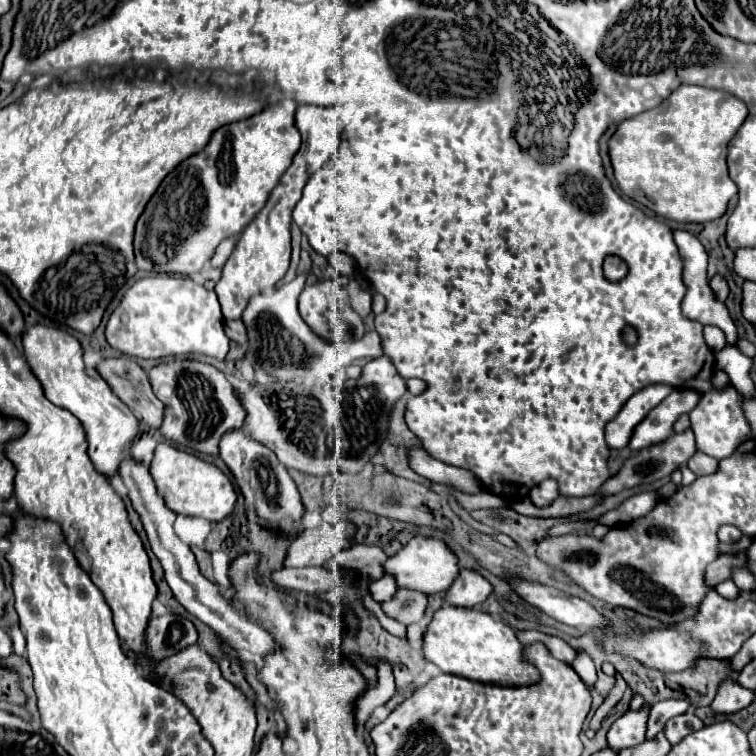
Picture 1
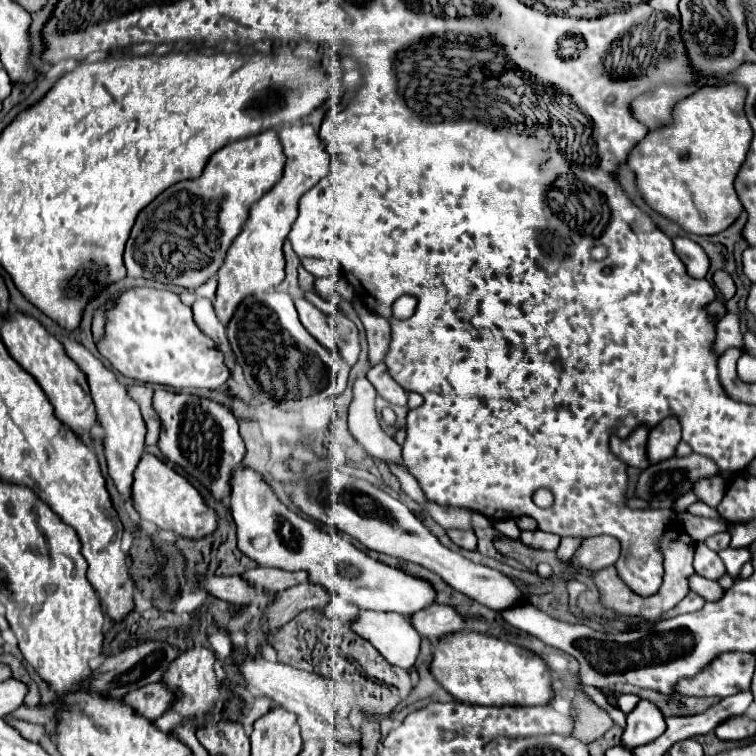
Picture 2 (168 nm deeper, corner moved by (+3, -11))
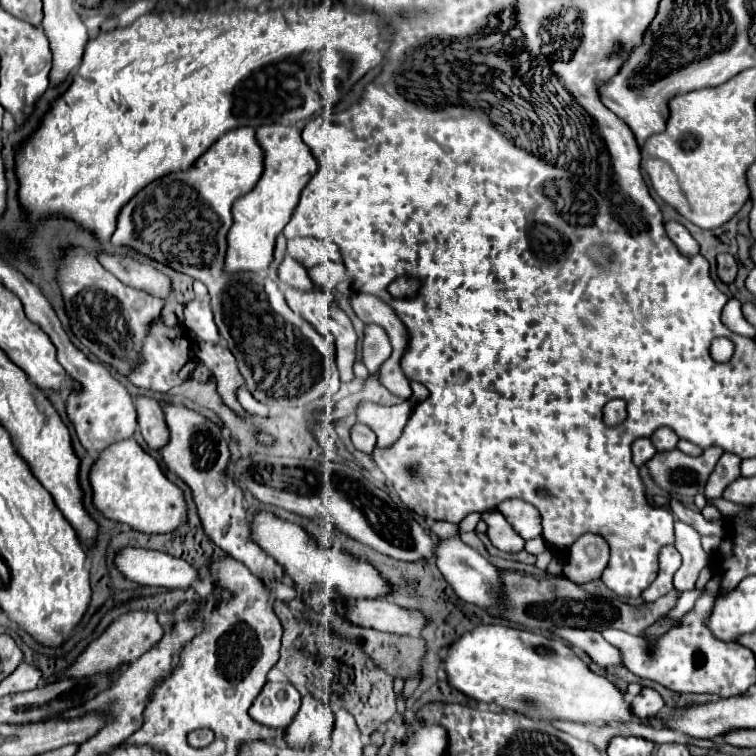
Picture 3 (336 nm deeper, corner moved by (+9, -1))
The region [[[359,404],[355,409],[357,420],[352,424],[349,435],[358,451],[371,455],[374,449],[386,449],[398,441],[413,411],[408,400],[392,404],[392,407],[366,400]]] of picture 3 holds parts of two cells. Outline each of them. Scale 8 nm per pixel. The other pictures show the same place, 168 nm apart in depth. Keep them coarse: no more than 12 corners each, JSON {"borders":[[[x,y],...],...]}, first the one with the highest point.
{"borders":[[[366,400],[355,417],[372,428],[377,448],[398,441],[413,411],[408,400],[392,407]],[[354,422],[349,435],[358,451],[373,454],[377,438],[368,425]]]}

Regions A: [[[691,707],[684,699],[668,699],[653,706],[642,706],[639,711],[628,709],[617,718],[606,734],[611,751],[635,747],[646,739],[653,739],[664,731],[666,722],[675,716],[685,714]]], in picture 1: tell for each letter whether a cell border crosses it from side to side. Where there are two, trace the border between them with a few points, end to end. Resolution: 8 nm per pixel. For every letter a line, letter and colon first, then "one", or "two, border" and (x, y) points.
A: two, border (650, 707), (646, 721), (646, 738)

